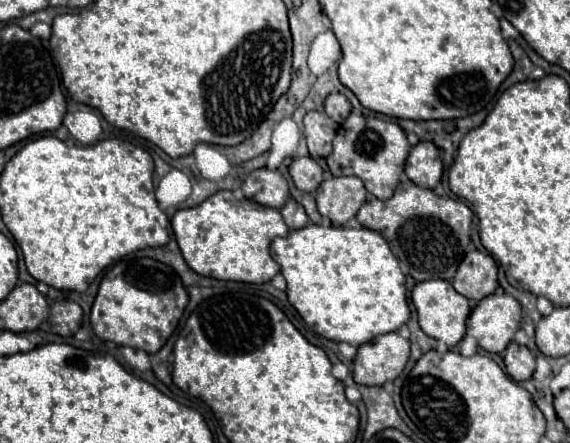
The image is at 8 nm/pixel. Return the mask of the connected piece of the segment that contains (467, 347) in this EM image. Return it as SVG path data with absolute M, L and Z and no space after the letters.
M465 336L465 338L461 340L461 344L459 344L459 352L461 352L463 356L473 356L477 350L479 350L479 346L477 346L477 340L475 340L473 336Z

